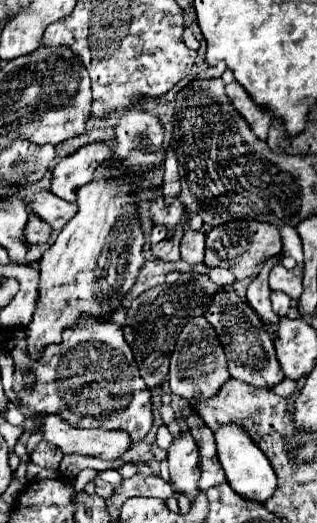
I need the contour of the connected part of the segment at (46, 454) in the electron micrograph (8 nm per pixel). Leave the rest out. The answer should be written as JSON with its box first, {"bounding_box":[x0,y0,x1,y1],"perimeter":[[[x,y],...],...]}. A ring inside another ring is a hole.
{"bounding_box":[30,441,63,469],"perimeter":[[[41,441],[37,449],[30,454],[31,462],[39,467],[47,467],[47,469],[57,469],[61,459],[63,459],[63,453],[57,447],[47,445],[46,441]]]}

